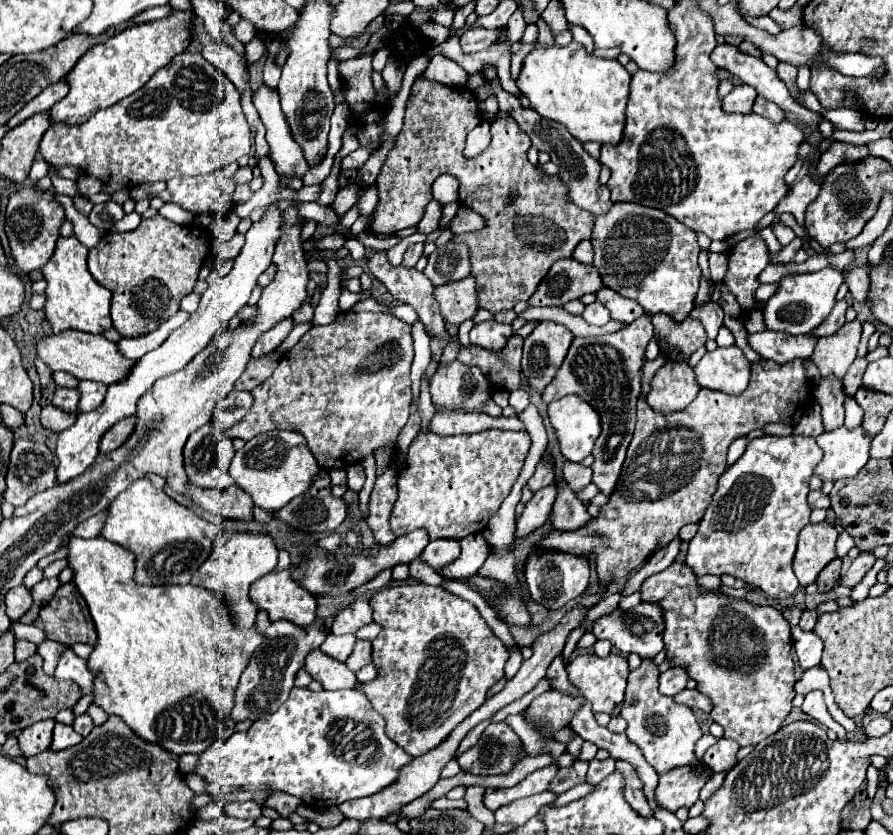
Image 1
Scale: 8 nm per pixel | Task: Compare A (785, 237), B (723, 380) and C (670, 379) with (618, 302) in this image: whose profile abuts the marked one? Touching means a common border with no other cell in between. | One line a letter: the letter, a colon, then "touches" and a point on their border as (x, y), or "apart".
A: apart
B: apart
C: apart

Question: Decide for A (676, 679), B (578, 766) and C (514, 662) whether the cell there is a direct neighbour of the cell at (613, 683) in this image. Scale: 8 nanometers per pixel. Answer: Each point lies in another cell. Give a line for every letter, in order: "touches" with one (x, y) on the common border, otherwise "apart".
A: apart
B: apart
C: apart

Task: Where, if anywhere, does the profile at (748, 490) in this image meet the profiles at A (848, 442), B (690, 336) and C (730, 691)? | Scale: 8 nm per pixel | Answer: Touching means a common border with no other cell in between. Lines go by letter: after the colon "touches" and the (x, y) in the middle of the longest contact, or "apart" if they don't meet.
A: touches (821, 453)
B: apart
C: touches (691, 568)

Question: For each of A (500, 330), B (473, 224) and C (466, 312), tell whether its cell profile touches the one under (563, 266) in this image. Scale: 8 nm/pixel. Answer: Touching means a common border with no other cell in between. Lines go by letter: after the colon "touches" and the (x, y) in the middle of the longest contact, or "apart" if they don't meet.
A: apart
B: apart
C: apart

